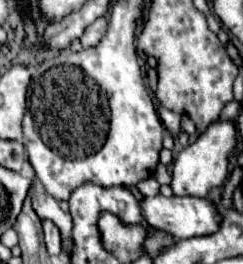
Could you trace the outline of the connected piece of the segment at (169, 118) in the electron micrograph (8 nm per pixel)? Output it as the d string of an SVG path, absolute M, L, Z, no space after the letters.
M157 104L157 112L159 112L159 118L163 120L163 124L165 124L169 130L173 130L173 128L179 126L179 116L173 114L171 110L167 110L167 108L163 108L161 104Z

